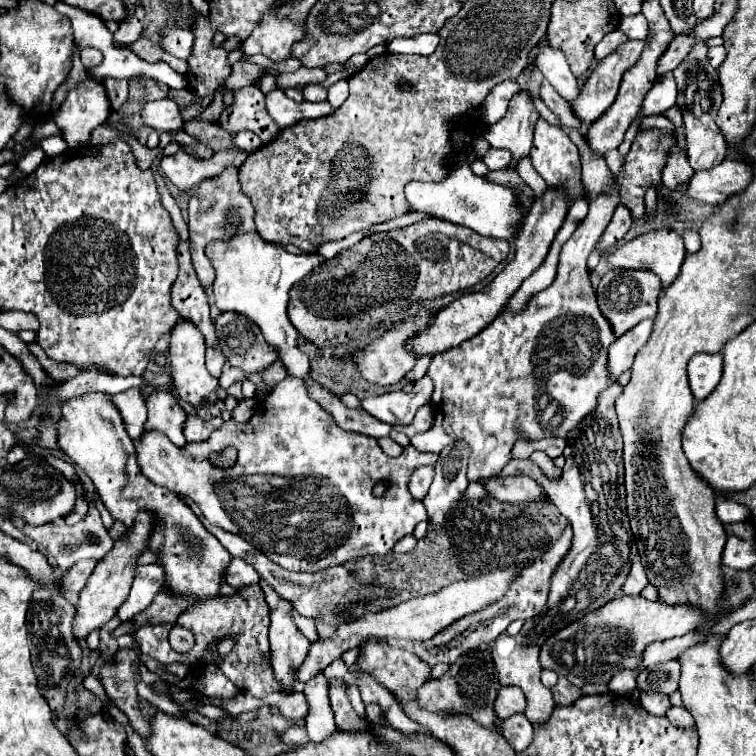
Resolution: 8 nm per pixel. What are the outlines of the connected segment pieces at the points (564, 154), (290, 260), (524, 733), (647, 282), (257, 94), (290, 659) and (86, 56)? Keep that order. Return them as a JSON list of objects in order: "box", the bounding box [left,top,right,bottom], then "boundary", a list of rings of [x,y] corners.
[{"box":[530,119,584,203],"boundary":[[[538,119],[536,127],[534,127],[534,143],[532,143],[530,157],[534,157],[534,169],[542,175],[542,179],[548,185],[564,187],[568,191],[570,203],[584,197],[584,189],[580,189],[580,153],[578,153],[578,147],[572,143],[572,139],[560,127],[550,125],[544,119]]]},{"box":[206,231,322,377],"boundary":[[[242,231],[232,239],[216,239],[206,245],[206,255],[216,271],[214,279],[214,299],[220,311],[236,311],[248,315],[260,329],[268,343],[274,343],[278,357],[284,361],[288,375],[304,377],[310,373],[308,357],[296,347],[298,331],[290,323],[286,307],[288,293],[294,283],[304,279],[316,265],[322,263],[318,255],[292,255],[276,243],[264,241],[258,231]]]},{"box":[500,713,532,753],"boundary":[[[514,713],[500,723],[502,735],[514,745],[516,753],[524,751],[528,743],[532,743],[532,723],[526,719],[524,713]]]},{"box":[596,269,662,337],"boundary":[[[612,269],[606,273],[598,287],[596,287],[596,299],[602,315],[610,321],[612,331],[616,337],[624,335],[628,329],[638,325],[642,319],[656,317],[658,311],[658,293],[662,291],[658,275],[644,269]]]},{"box":[220,87,280,143],"boundary":[[[246,87],[244,91],[234,93],[232,113],[228,111],[220,119],[220,127],[228,133],[238,133],[242,129],[254,131],[264,143],[270,143],[280,127],[270,119],[264,103],[264,93],[256,87]]]},{"box":[260,579,310,691],"boundary":[[[260,579],[260,587],[264,591],[266,603],[270,607],[270,651],[272,651],[272,667],[276,671],[276,679],[280,679],[284,691],[290,691],[294,685],[292,671],[306,659],[310,641],[302,635],[302,631],[292,621],[292,605],[276,595],[276,591]]]},{"box":[80,49,102,69],"boundary":[[[82,49],[80,55],[82,55],[82,63],[84,63],[84,67],[88,67],[88,69],[90,69],[90,67],[96,67],[96,65],[102,63],[102,55],[100,55],[98,49]]]}]

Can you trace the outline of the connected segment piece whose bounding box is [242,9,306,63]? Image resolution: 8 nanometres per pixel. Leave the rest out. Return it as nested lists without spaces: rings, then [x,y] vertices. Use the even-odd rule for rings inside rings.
[[[278,9],[270,11],[262,17],[260,25],[252,31],[252,35],[244,41],[242,49],[244,55],[256,55],[264,53],[274,63],[280,63],[290,57],[290,47],[296,43],[296,39],[304,37],[304,25],[292,23],[292,21],[280,21]]]

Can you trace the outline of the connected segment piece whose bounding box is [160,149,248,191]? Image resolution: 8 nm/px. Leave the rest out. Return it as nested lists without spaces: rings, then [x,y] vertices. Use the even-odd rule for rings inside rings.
[[[224,149],[218,151],[212,159],[198,161],[186,151],[178,151],[174,155],[164,155],[160,169],[162,173],[182,191],[192,189],[196,183],[200,183],[206,177],[220,175],[226,167],[240,167],[246,161],[248,153],[244,149]]]

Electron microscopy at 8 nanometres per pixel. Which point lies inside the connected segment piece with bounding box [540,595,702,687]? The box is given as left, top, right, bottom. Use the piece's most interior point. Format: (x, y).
(590, 650)

